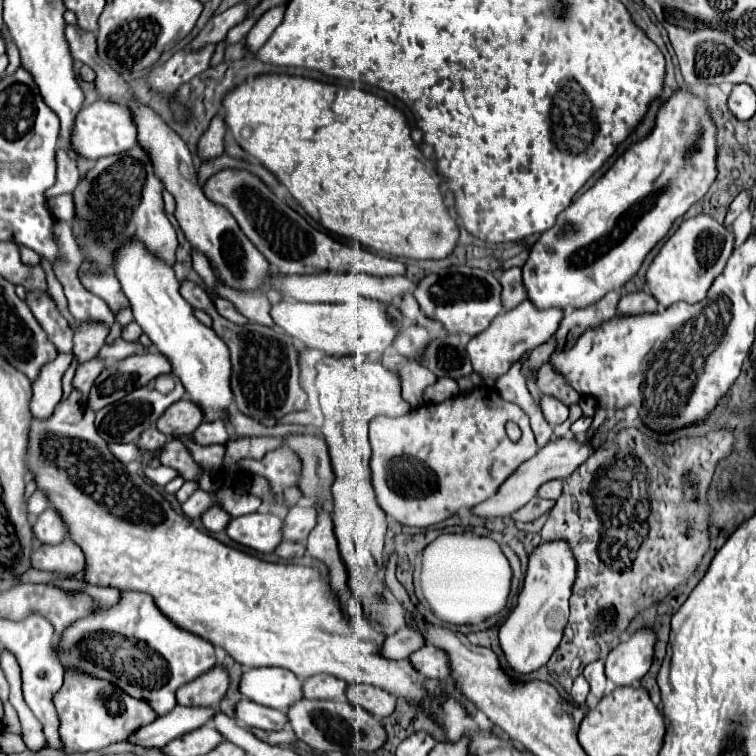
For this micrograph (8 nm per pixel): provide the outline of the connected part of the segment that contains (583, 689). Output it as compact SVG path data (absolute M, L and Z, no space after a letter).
M579 675L575 681L573 681L573 689L571 689L571 697L577 705L583 705L585 699L589 695L589 683L585 681L583 675Z

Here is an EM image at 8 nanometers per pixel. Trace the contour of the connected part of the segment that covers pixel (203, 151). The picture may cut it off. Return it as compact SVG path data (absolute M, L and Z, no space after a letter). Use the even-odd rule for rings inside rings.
M218 114L212 119L208 130L201 136L198 142L197 152L201 162L223 154L225 132L225 123Z

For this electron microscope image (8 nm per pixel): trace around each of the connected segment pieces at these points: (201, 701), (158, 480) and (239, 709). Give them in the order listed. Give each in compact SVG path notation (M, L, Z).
M215 665L205 675L183 685L177 691L177 705L185 707L215 707L229 687L229 675L221 665Z
M159 466L157 468L147 467L145 475L158 486L164 487L169 481L178 476L178 472L167 466Z
M241 699L235 705L235 719L243 721L247 729L265 729L265 731L281 731L285 729L285 713L253 703L249 699Z

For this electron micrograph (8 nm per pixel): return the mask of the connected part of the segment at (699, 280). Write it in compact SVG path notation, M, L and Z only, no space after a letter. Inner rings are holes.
M697 215L681 223L681 227L665 241L657 257L653 259L645 279L647 289L659 301L661 307L669 307L677 301L699 303L707 289L711 287L713 279L723 271L729 255L733 251L733 235L731 231L717 223L709 215Z

